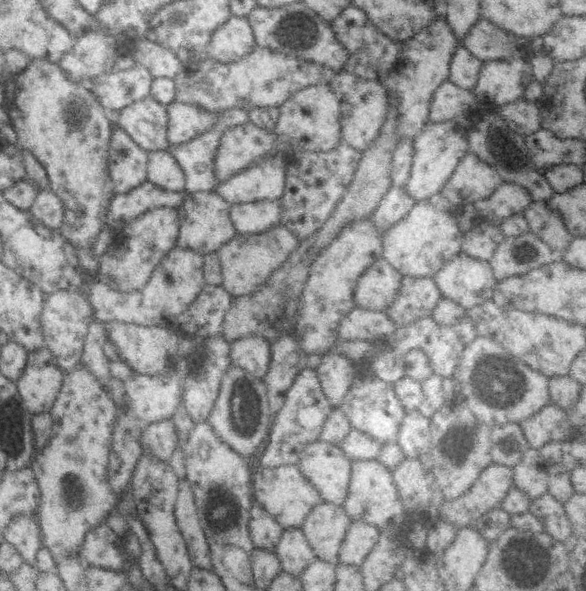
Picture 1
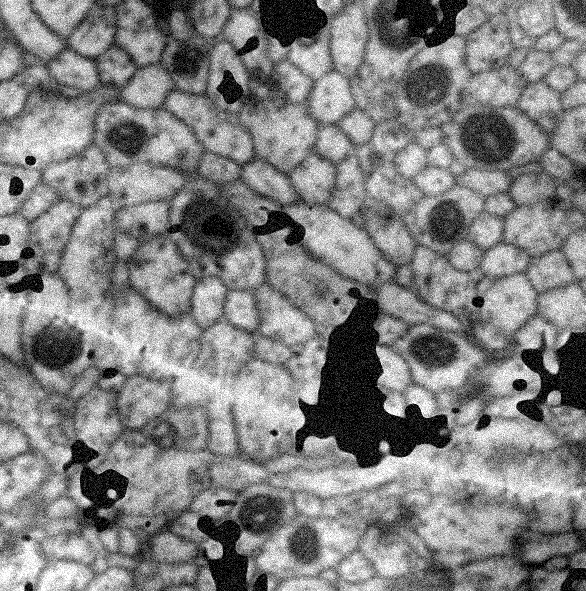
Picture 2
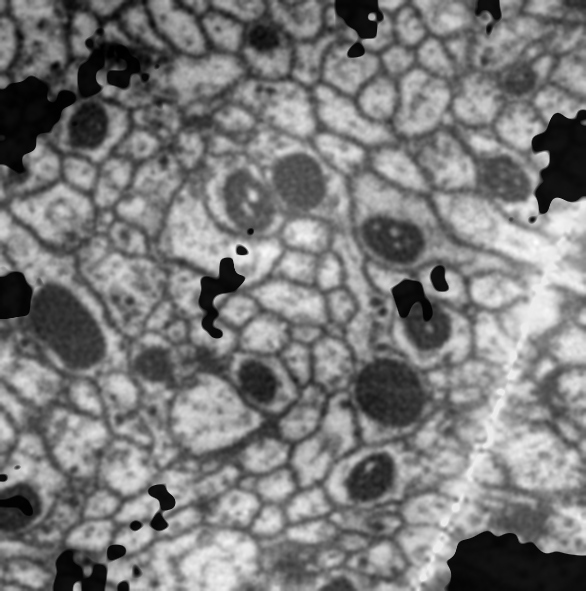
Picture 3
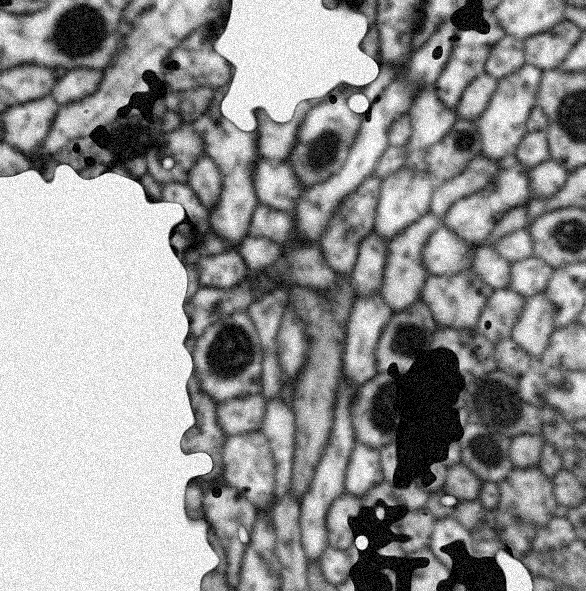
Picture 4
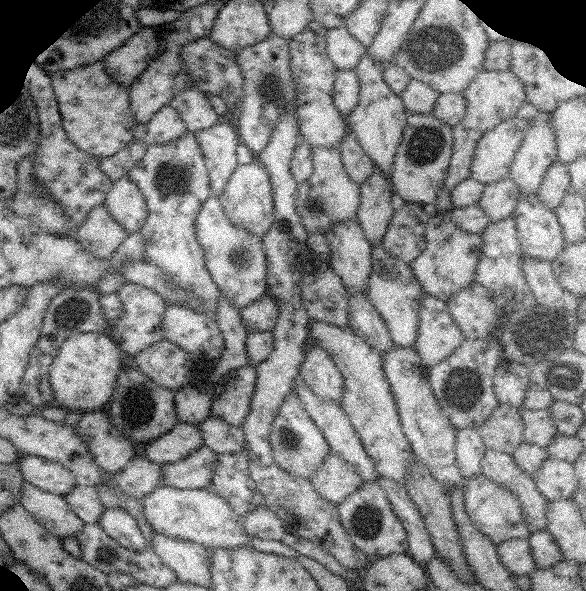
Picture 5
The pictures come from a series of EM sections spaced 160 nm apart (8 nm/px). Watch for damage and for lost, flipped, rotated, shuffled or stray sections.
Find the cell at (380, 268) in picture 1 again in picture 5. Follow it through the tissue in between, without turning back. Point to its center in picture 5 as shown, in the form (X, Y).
(403, 238)

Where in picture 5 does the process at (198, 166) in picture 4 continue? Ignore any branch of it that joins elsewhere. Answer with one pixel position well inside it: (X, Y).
(197, 334)

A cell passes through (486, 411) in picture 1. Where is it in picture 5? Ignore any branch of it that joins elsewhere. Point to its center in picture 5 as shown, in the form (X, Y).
(571, 213)

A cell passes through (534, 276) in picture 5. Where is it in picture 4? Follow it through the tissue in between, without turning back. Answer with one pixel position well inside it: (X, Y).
(535, 321)

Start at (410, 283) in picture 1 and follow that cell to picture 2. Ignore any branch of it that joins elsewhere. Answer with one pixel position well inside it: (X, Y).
(330, 143)

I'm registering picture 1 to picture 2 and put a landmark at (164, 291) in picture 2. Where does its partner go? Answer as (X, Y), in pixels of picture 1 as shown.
(258, 150)

